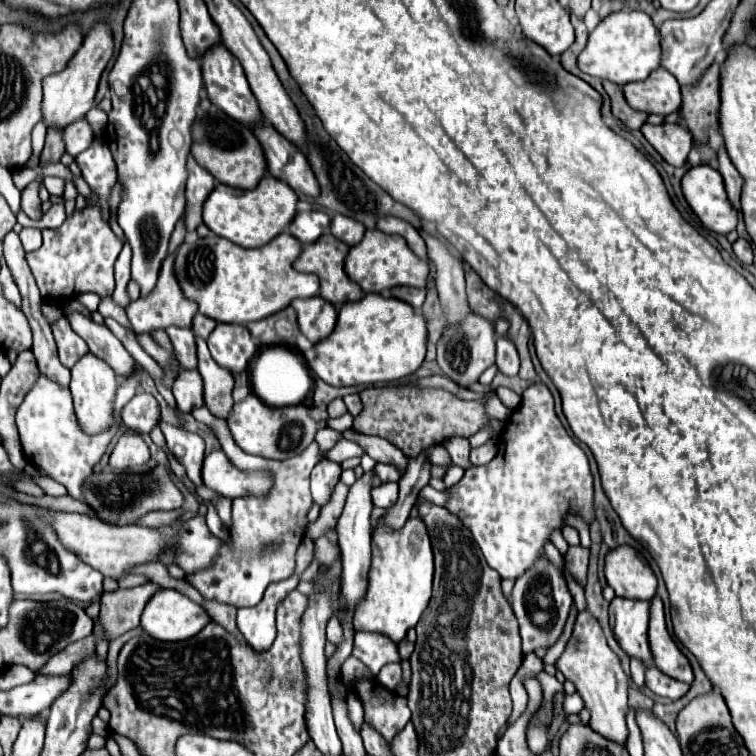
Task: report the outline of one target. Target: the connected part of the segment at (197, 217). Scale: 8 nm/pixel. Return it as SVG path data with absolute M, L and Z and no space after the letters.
M189 156L187 160L187 170L189 170L189 180L187 180L187 190L185 190L185 228L187 232L193 232L203 220L201 220L201 210L203 210L203 202L207 200L207 196L211 194L211 190L215 188L215 180L213 176L203 170L193 156Z

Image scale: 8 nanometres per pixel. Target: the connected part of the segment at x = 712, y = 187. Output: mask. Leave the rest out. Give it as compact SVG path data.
M709 164L689 168L681 180L681 190L705 228L729 234L737 226L737 212L727 200L723 176Z

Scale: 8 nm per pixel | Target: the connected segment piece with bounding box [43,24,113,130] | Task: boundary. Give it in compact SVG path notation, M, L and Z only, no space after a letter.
M97 24L83 40L83 46L77 50L77 54L69 60L67 68L63 72L47 76L47 80L43 80L43 122L45 122L47 130L49 128L63 130L69 124L73 124L75 120L85 118L85 114L93 106L101 72L105 70L111 56L113 56L111 30L107 24Z

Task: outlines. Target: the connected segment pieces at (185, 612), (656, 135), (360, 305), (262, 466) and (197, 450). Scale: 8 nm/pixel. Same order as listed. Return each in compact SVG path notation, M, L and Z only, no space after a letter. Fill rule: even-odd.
M159 590L145 606L141 628L163 642L187 640L211 622L203 606L177 590Z
M643 124L641 128L643 136L649 140L649 144L663 156L663 160L671 166L683 166L687 160L687 154L693 146L693 138L687 126L683 124Z
M365 294L355 304L343 304L331 336L313 344L303 356L307 366L329 386L357 386L393 382L413 374L425 358L425 348L427 324L421 314L393 296Z
M205 406L193 410L193 418L207 424L215 432L217 440L221 442L223 452L229 456L229 460L237 468L241 468L241 470L271 470L273 478L275 478L275 484L273 484L269 496L265 496L265 498L245 496L245 498L235 498L231 502L231 508L233 508L233 522L229 528L231 540L223 540L223 552L219 552L219 560L215 560L215 564L211 568L203 568L203 572L193 572L185 578L191 586L195 586L203 594L203 598L207 596L207 600L233 604L237 608L255 606L261 602L263 592L269 584L287 580L295 572L295 550L305 536L307 512L313 506L313 498L309 492L309 476L311 476L311 470L315 468L315 464L321 460L331 460L331 462L341 464L347 458L361 456L363 448L355 442L339 438L337 444L327 452L321 452L317 442L313 442L307 450L303 450L301 454L297 454L289 460L269 460L269 458L251 456L251 454L243 452L235 444L235 440L231 440L231 430L227 428L227 422L215 418ZM271 544L275 544L275 552L267 552L267 548L271 548Z
M161 422L161 430L165 434L169 450L187 468L189 480L195 486L203 486L201 464L203 464L203 458L205 458L205 442L201 440L201 436L191 434L181 426L171 426L167 422Z

